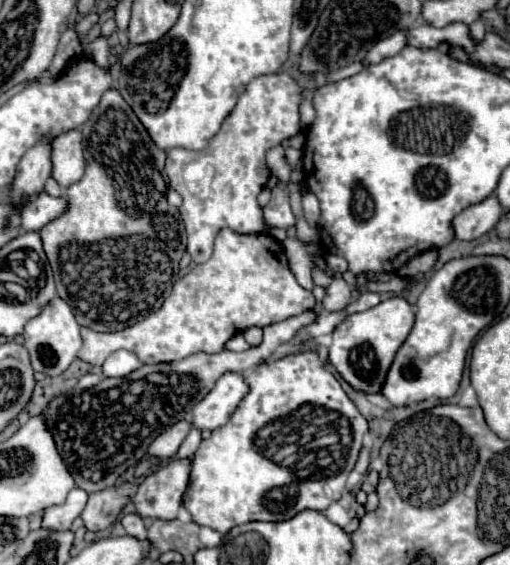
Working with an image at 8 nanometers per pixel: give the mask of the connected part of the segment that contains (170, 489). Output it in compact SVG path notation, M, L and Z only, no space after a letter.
M171 457L167 465L149 473L135 497L135 509L141 517L151 519L175 519L179 507L183 503L183 493L187 489L191 475L191 459L175 459Z

